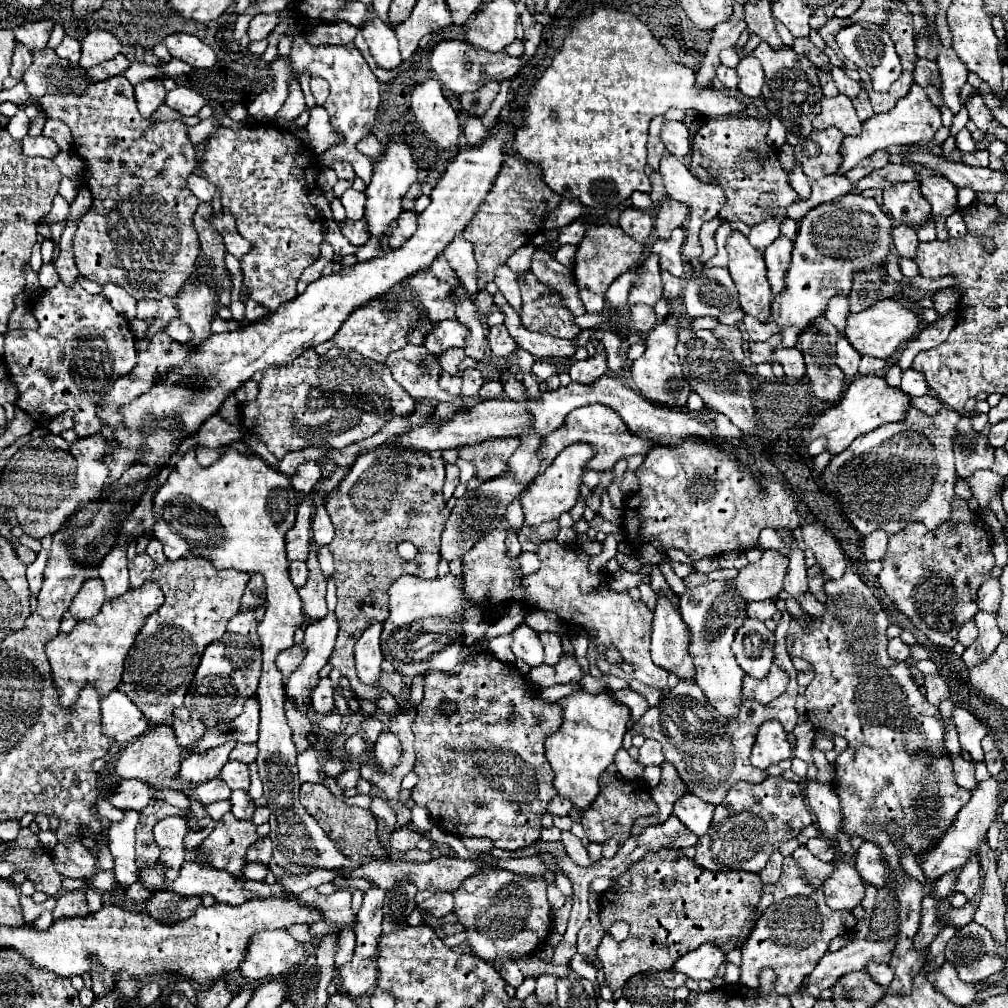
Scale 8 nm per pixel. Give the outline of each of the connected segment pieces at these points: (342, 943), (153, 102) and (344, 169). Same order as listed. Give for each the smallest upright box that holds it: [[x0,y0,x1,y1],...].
[[336,928,354,968],[134,78,166,118],[330,160,356,182]]

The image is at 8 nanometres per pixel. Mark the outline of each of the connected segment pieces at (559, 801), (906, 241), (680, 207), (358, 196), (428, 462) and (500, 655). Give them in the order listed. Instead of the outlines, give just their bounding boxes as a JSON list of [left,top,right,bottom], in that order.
[[546,796,572,816],[892,224,918,258],[654,200,688,238],[340,188,366,220],[324,446,450,702],[488,634,516,664]]

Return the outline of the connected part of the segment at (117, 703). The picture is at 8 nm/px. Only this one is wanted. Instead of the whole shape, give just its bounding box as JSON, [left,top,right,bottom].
[100,690,150,744]

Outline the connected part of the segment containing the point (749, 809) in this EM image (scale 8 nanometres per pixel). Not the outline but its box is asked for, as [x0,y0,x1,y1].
[694,776,814,874]

